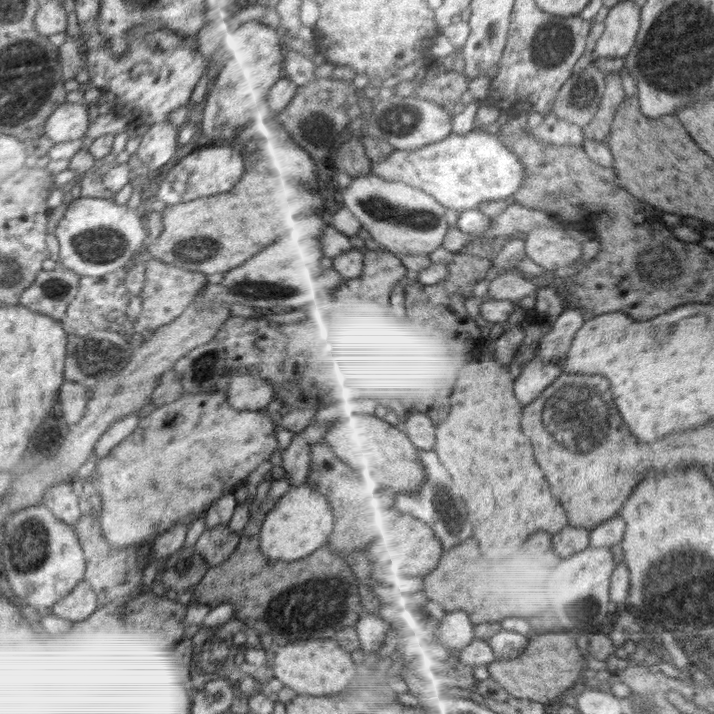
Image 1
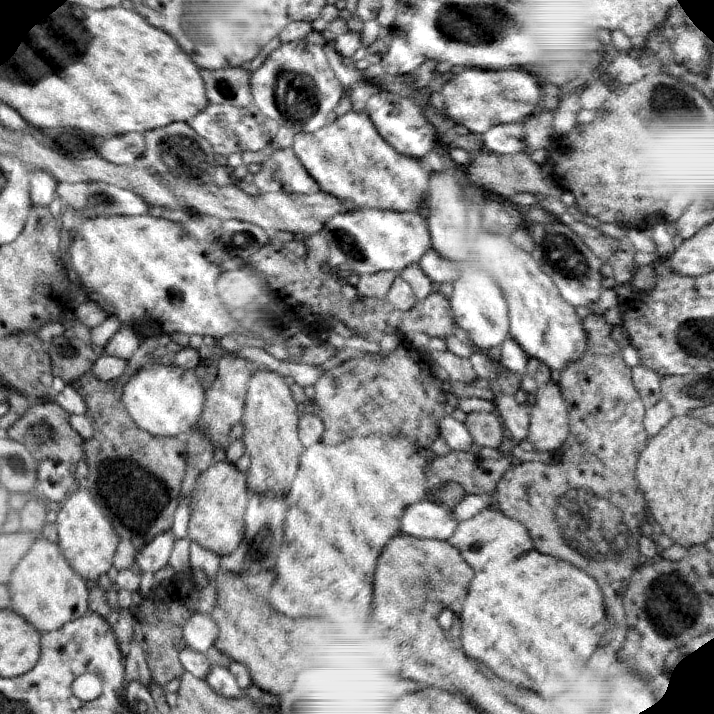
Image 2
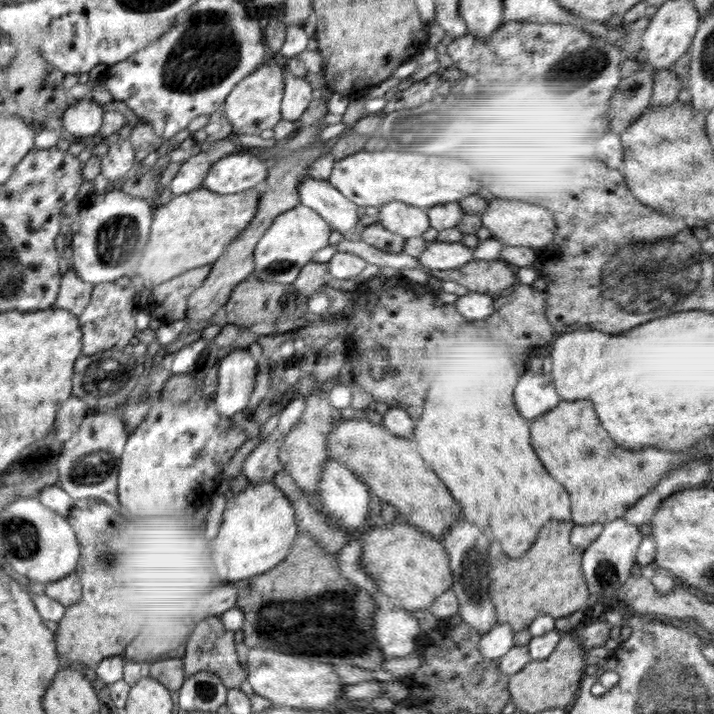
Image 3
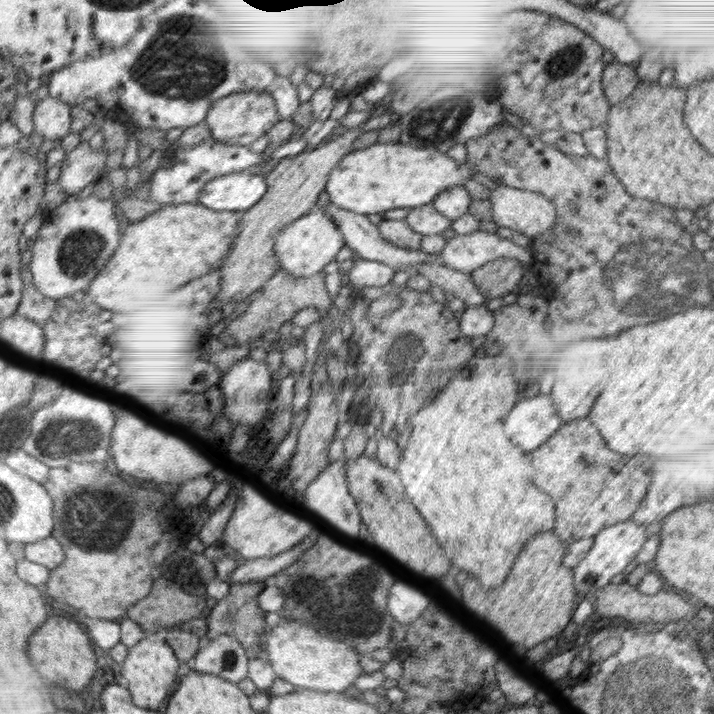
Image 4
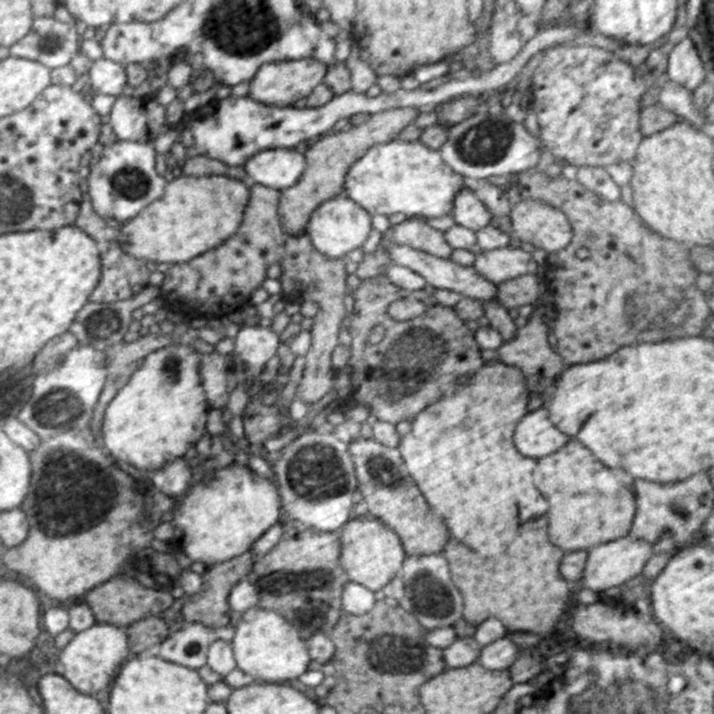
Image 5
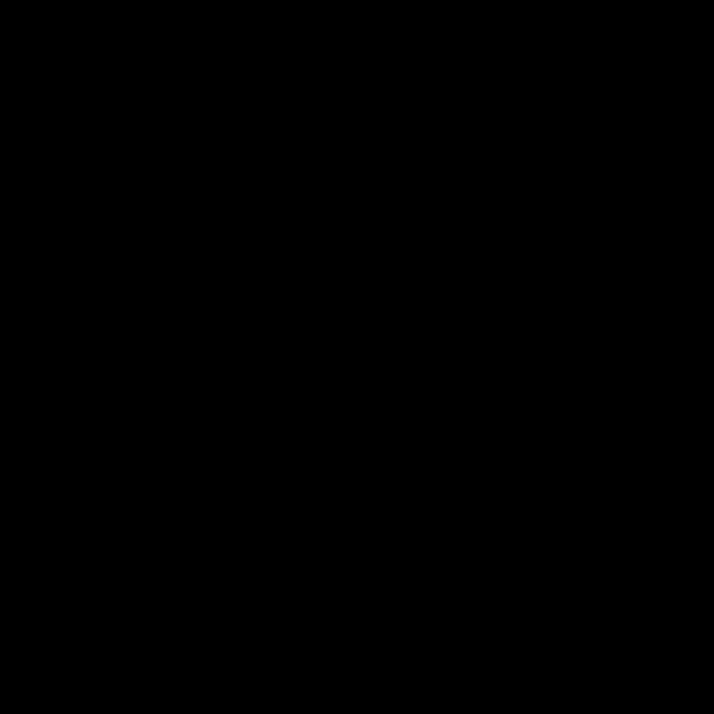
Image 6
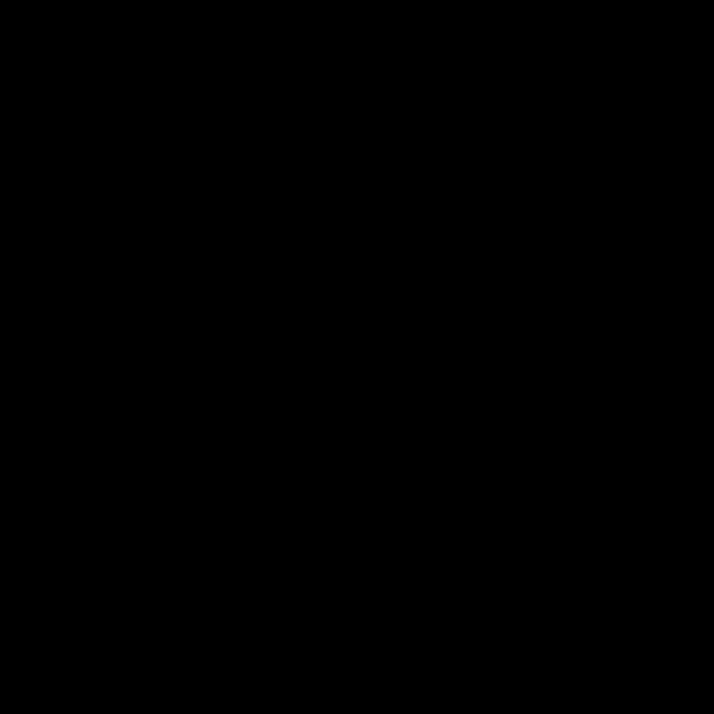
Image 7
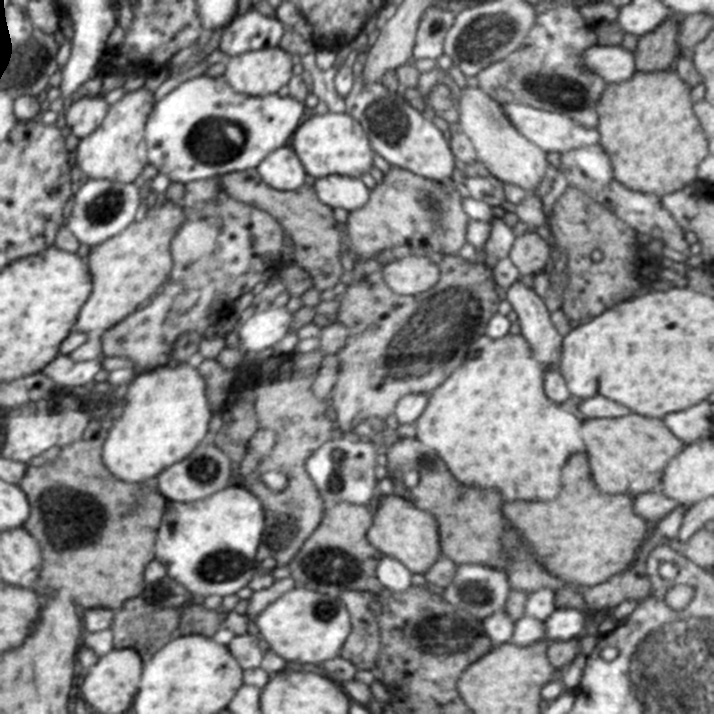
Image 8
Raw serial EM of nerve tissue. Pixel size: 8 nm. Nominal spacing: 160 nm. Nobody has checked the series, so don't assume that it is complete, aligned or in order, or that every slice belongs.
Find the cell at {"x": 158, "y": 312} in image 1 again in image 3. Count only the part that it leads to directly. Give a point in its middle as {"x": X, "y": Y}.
{"x": 170, "y": 300}

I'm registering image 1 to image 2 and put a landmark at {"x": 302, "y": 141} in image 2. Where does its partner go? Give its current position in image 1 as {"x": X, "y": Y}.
{"x": 154, "y": 260}

